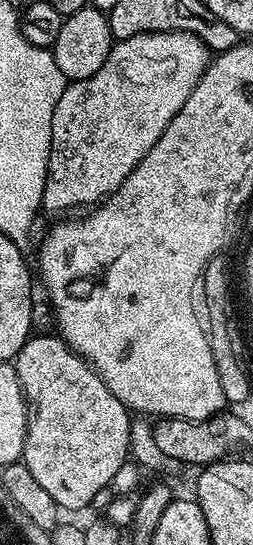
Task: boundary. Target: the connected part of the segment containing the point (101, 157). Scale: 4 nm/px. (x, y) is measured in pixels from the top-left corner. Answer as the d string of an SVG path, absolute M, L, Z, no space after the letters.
M142 33L124 41L115 41L109 51L109 59L101 63L101 71L97 71L97 75L84 81L70 82L61 99L57 99L57 107L53 111L42 212L67 215L70 209L79 209L82 205L94 207L116 193L121 183L129 179L137 163L149 155L153 143L161 139L173 115L185 107L185 99L193 95L193 87L197 87L201 75L211 64L212 56L212 50L206 43L192 33Z

